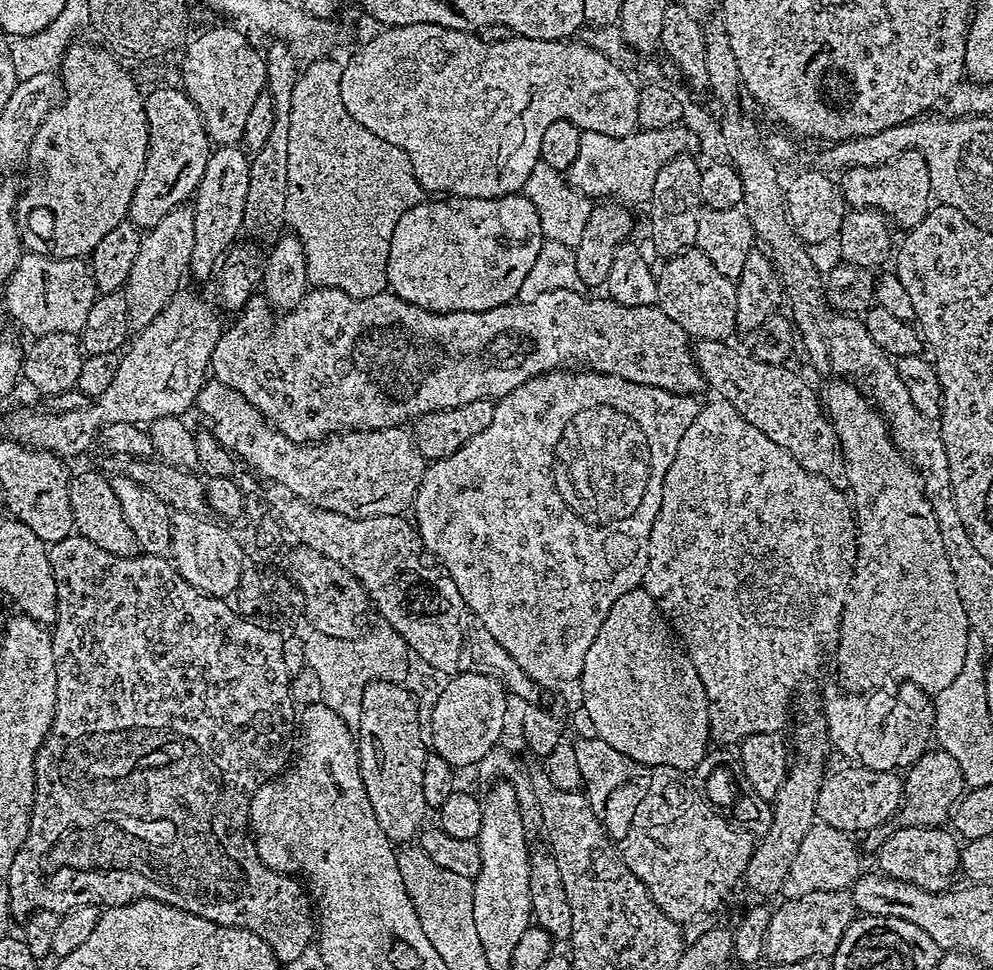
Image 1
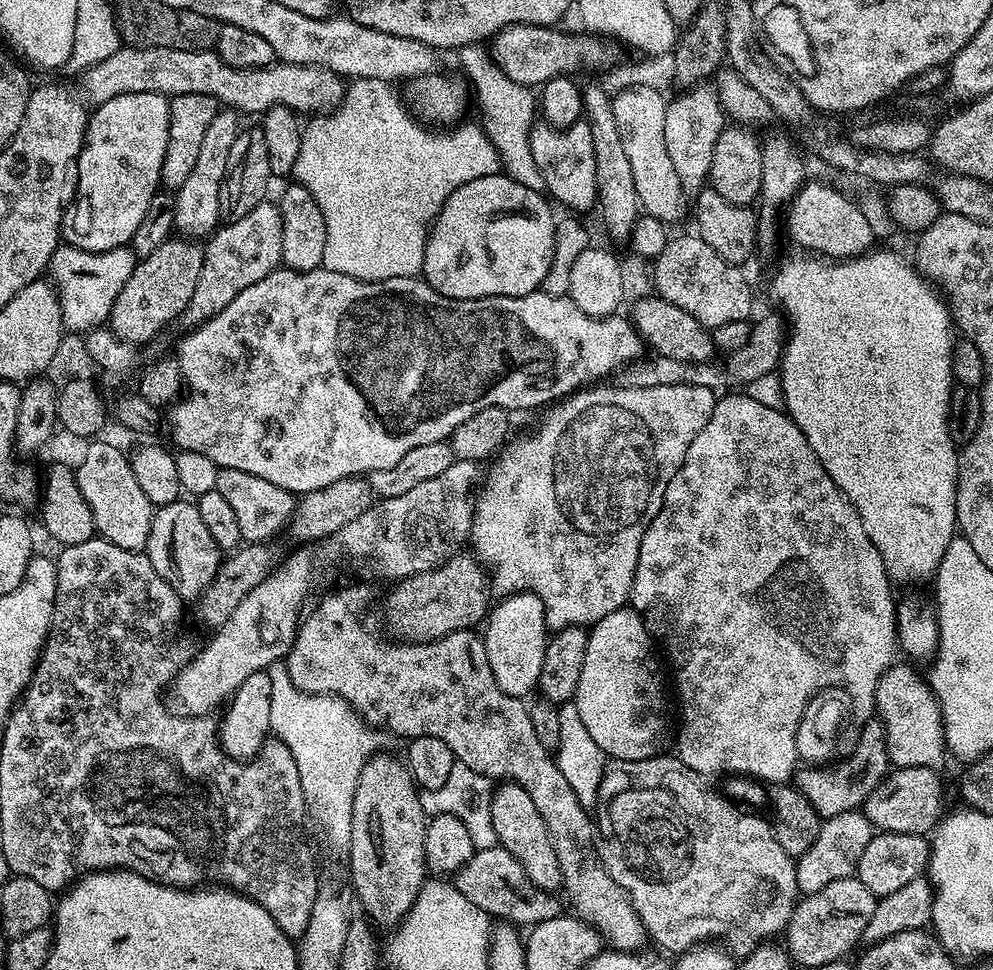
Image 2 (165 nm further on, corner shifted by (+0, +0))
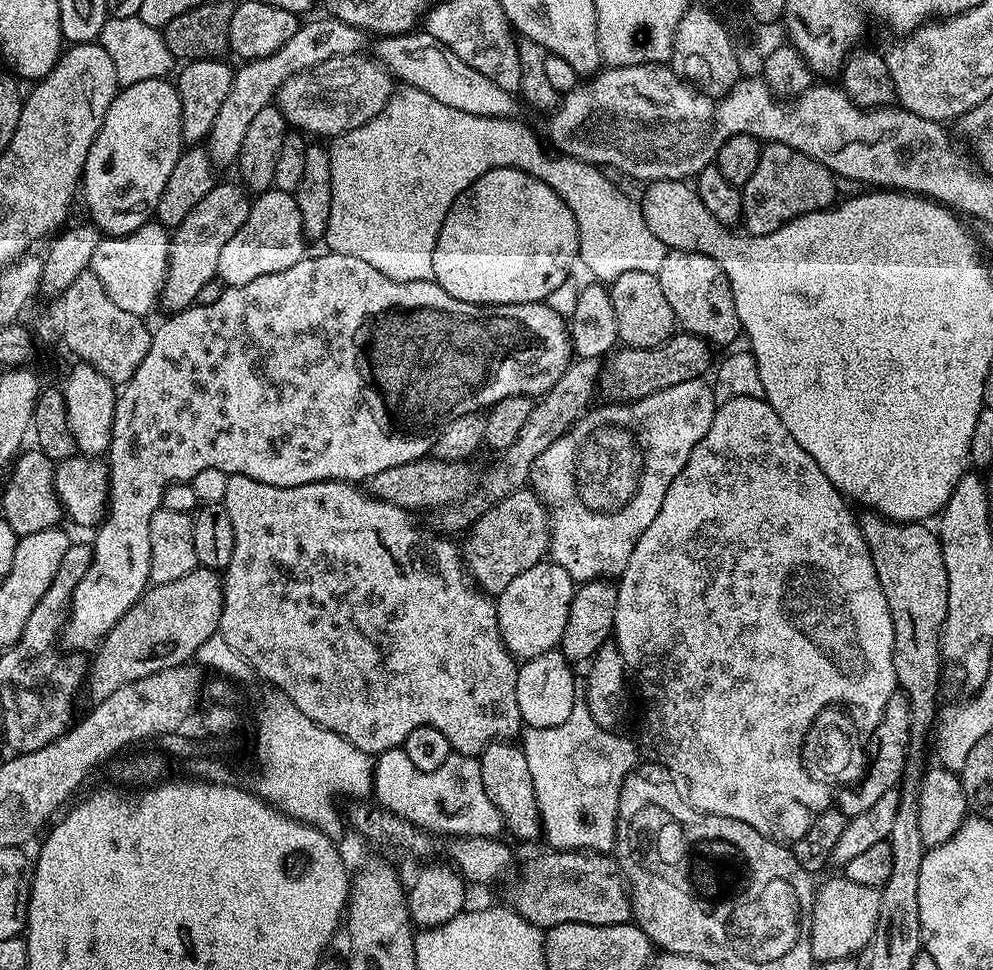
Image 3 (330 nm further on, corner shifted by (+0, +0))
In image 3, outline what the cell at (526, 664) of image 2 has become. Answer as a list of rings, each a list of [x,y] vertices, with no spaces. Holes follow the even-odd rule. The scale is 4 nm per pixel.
[[[550,560],[535,564],[506,586],[497,597],[496,613],[499,630],[509,653],[518,660],[528,661],[555,649],[565,633],[570,604],[575,594],[576,582],[566,570]]]

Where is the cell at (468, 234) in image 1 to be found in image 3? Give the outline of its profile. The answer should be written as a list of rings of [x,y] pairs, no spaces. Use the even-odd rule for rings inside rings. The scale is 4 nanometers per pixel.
[[[495,168],[471,186],[450,206],[434,246],[432,280],[446,294],[471,304],[538,304],[570,280],[580,254],[578,222],[566,202],[546,182],[517,168]]]

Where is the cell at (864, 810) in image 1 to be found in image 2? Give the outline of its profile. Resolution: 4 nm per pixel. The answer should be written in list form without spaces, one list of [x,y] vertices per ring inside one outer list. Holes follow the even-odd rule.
[[[915,765],[912,768],[899,768],[889,771],[884,781],[868,795],[868,801],[862,805],[864,817],[872,823],[873,829],[880,832],[897,832],[927,837],[945,815],[944,788],[940,785],[939,771],[935,767]]]

